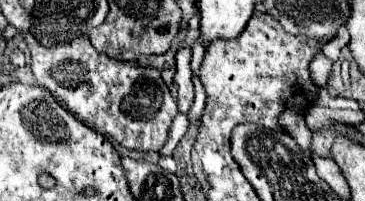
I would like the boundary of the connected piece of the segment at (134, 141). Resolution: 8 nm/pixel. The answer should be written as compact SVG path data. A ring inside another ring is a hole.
M30 31L22 33L22 37L30 49L32 73L38 85L44 85L76 119L110 135L126 149L158 151L164 145L178 109L156 67L112 59L96 51L86 35L50 47L42 45Z

